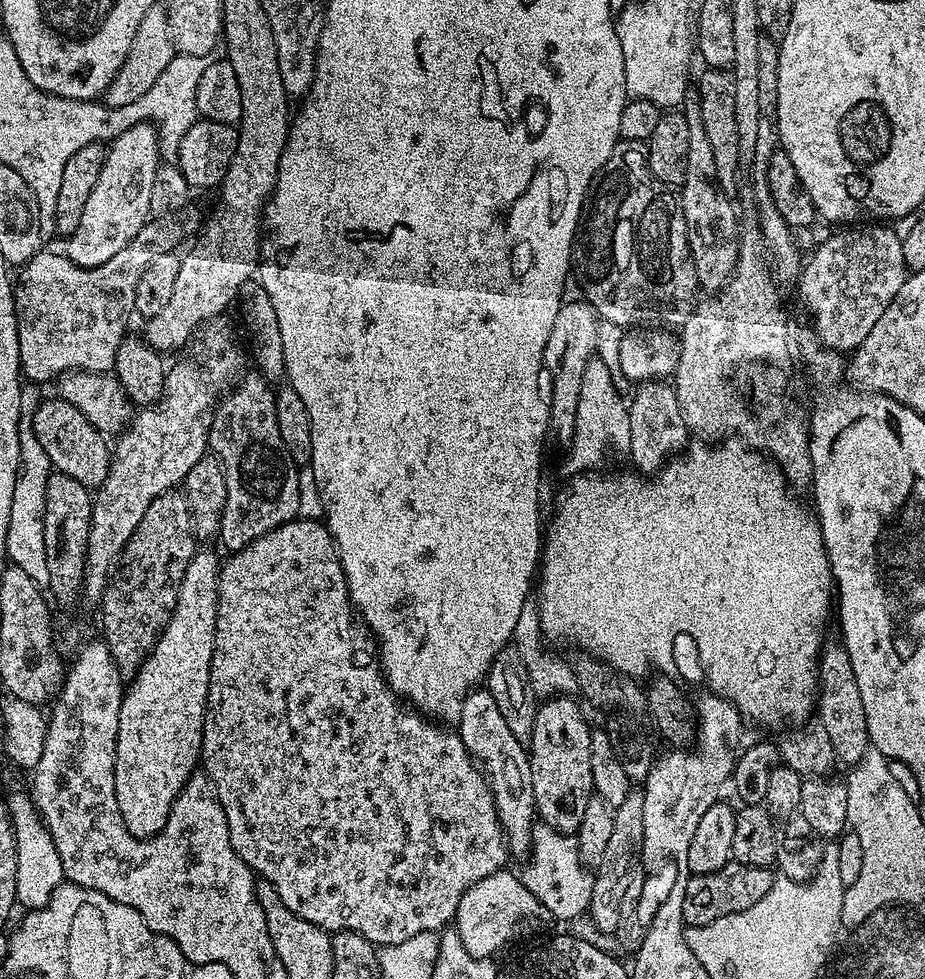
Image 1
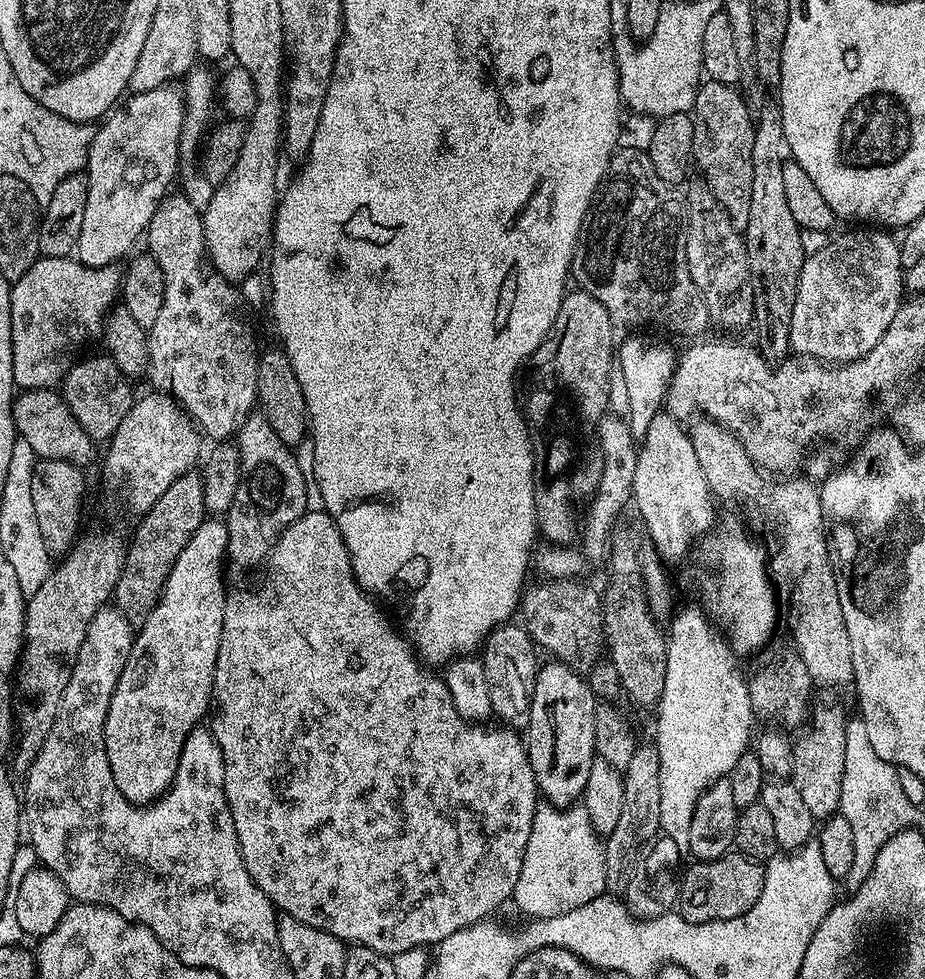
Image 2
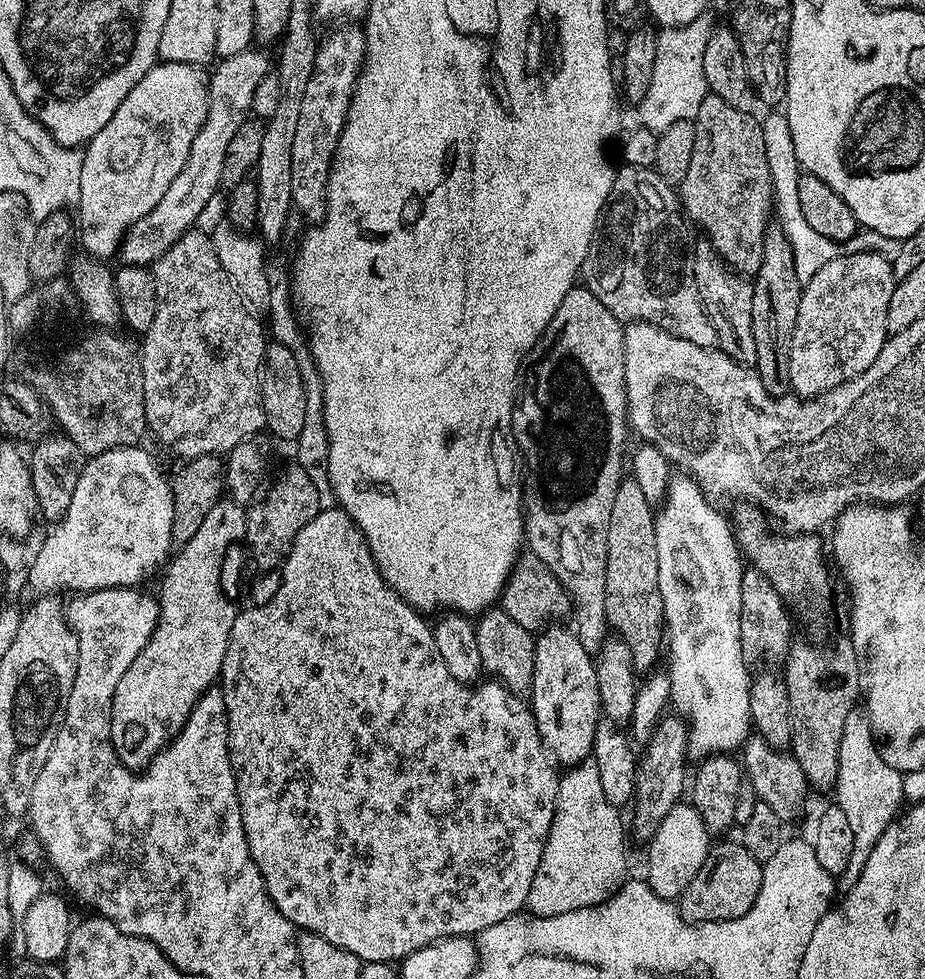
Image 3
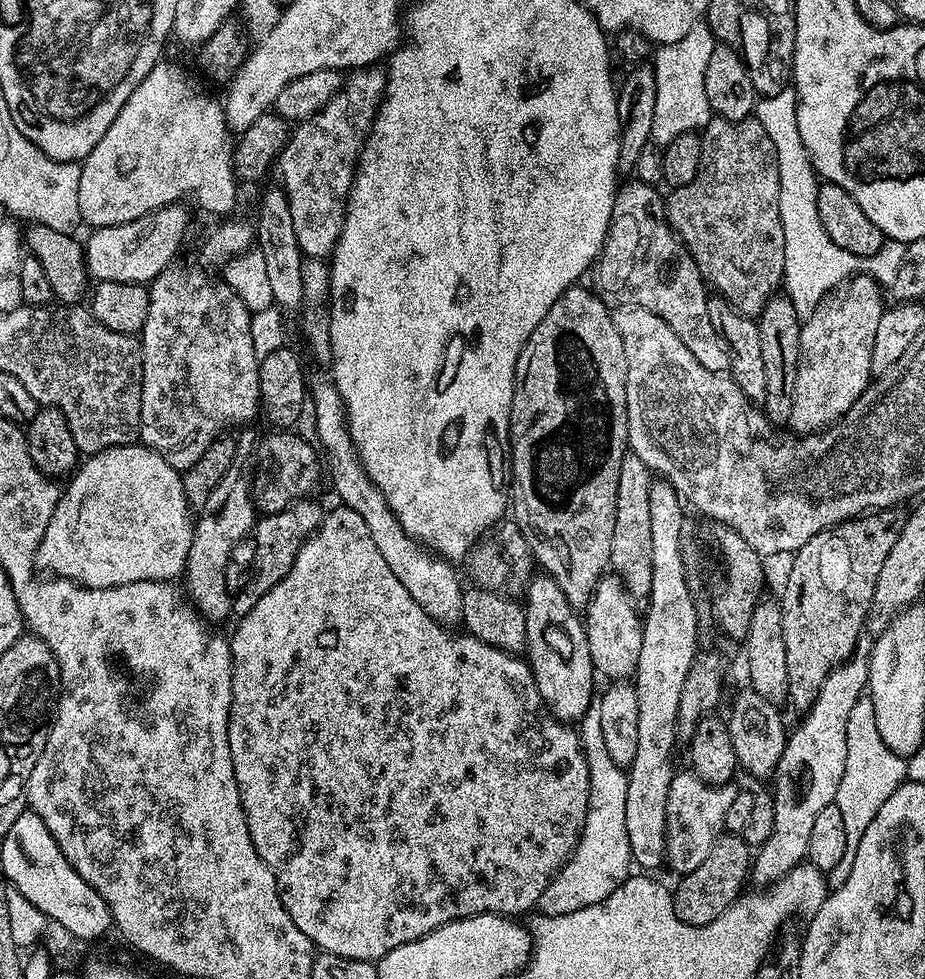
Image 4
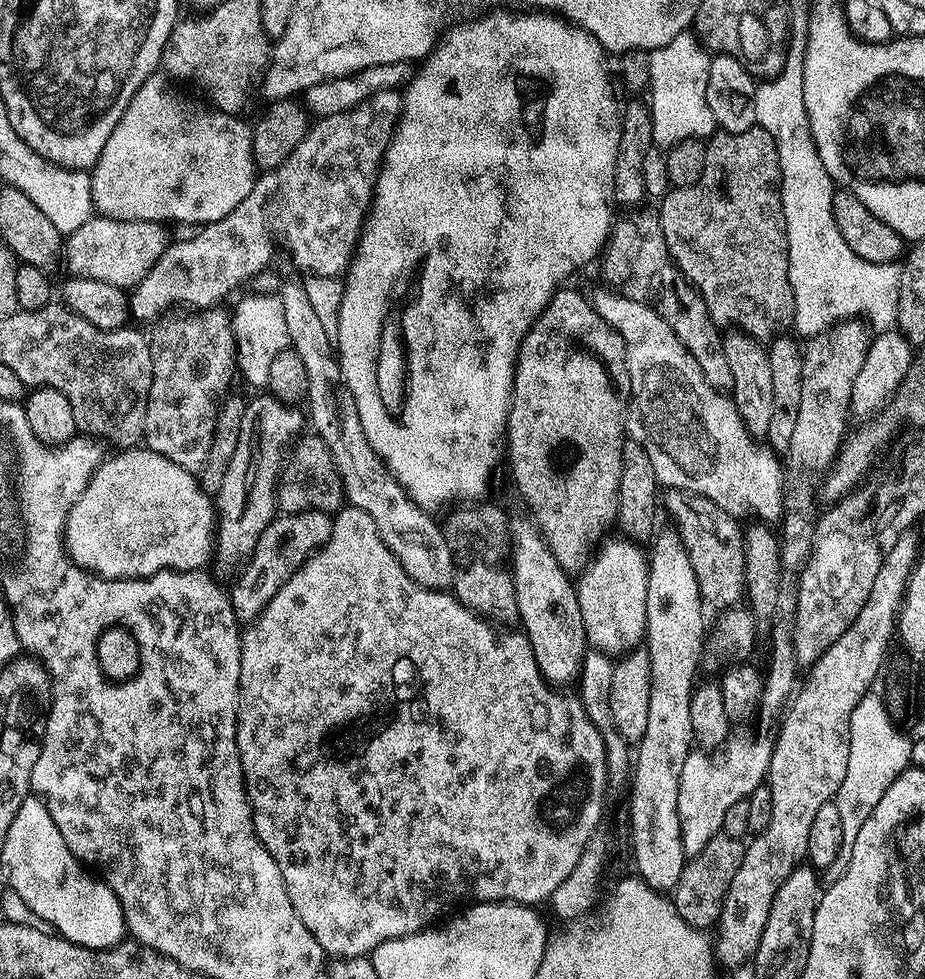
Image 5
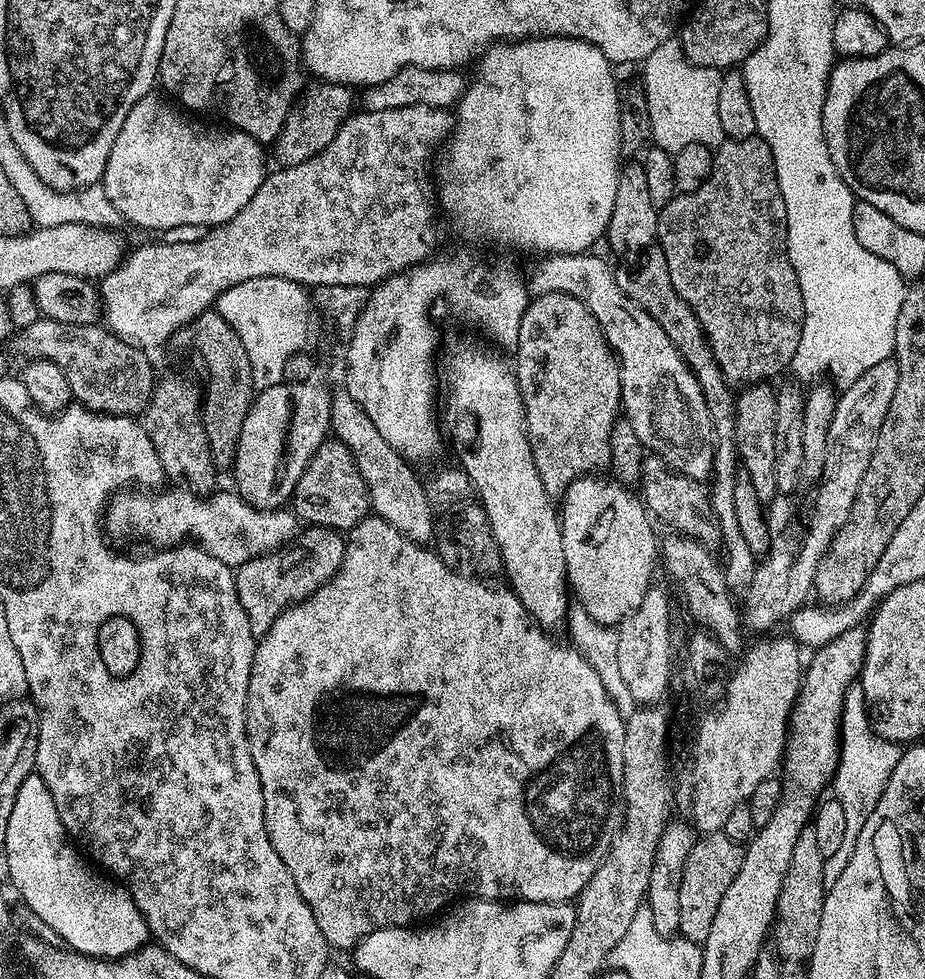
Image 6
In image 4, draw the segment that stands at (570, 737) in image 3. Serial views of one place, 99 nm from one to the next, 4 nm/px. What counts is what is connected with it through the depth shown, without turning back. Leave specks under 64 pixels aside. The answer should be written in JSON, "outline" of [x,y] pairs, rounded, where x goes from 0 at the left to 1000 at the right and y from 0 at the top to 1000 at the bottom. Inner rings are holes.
{"outline":[[[591,586],[581,587],[564,609],[569,627],[569,673],[596,730],[605,737],[625,737],[642,718],[642,683],[628,626],[616,619],[612,607]],[[584,588],[584,589],[583,589]]]}

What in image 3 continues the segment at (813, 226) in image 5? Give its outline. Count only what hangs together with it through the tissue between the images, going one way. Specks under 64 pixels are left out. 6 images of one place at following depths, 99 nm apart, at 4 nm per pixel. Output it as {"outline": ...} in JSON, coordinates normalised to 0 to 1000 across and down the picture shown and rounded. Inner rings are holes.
{"outline":[[[835,112],[830,120],[825,120],[822,132],[828,149],[828,165],[832,165],[832,182],[835,183],[835,203],[837,217],[843,225],[841,231],[846,234],[850,243],[854,247],[854,255],[858,255],[858,276],[863,278],[866,288],[872,288],[893,272],[906,259],[905,246],[897,243],[889,243],[884,235],[876,232],[867,219],[867,209],[863,206],[863,186],[867,179],[867,173],[863,165],[863,157],[858,157],[858,141],[854,141],[854,125],[851,117],[843,112]]]}

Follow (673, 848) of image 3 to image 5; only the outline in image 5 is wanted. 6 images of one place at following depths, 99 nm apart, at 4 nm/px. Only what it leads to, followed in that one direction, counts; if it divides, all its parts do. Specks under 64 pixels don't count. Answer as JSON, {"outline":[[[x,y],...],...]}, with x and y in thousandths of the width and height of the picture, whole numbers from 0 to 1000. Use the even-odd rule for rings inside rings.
{"outline":[[[804,744],[801,748],[792,747],[773,766],[744,769],[742,782],[737,782],[737,795],[733,795],[733,840],[741,875],[754,874],[768,856],[779,853],[785,827],[789,827],[794,819],[808,817],[821,801],[827,800],[836,759],[834,751]]]}

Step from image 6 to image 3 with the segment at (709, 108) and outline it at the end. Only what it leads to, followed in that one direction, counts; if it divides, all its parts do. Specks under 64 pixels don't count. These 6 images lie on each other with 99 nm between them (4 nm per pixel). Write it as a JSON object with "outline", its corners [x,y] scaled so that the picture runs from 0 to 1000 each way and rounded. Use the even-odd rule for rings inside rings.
{"outline":[[[762,14],[732,29],[718,29],[711,36],[711,55],[707,59],[707,76],[703,76],[703,88],[692,101],[691,126],[704,135],[712,137],[729,125],[751,123],[759,100],[768,95],[763,88],[763,75],[759,72],[759,58],[763,56],[763,43],[772,28],[769,15]]]}

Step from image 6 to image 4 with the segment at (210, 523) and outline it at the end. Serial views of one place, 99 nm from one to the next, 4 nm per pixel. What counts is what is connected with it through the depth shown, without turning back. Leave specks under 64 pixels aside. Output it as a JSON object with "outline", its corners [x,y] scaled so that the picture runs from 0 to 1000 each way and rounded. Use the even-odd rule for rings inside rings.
{"outline":[[[150,451],[135,454],[133,458],[117,458],[114,462],[96,465],[77,483],[74,492],[74,498],[71,494],[71,497],[65,504],[65,511],[62,513],[58,525],[54,529],[50,545],[39,563],[38,575],[42,579],[44,576],[52,583],[49,585],[55,586],[61,590],[78,592],[82,597],[90,597],[92,601],[122,601],[123,599],[136,599],[145,594],[154,594],[155,592],[179,592],[186,594],[198,585],[201,578],[201,570],[205,566],[205,558],[208,557],[210,523],[199,504],[199,487],[188,476],[184,476],[184,472],[179,472],[170,462],[162,461]]]}

